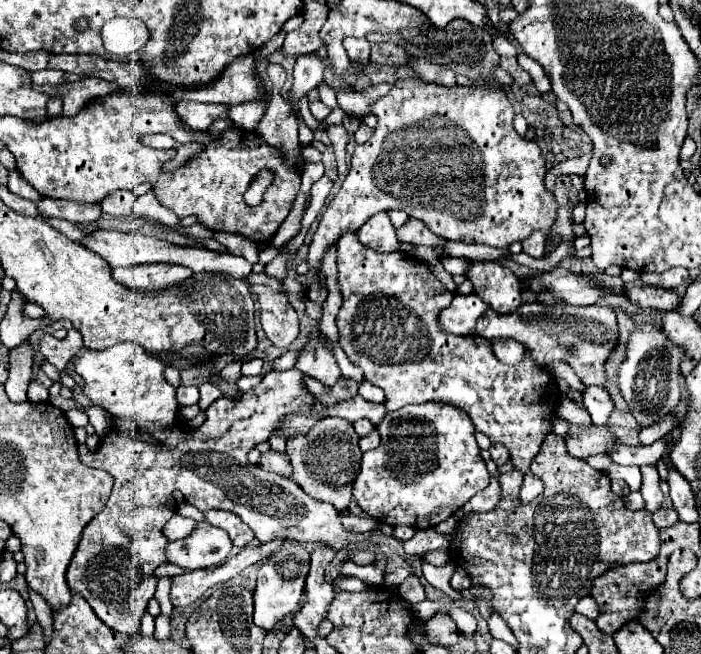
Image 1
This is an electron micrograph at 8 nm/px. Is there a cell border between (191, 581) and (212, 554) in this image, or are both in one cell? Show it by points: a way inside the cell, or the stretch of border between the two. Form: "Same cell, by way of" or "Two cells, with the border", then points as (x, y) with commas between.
Two cells, with the border (188, 570), (206, 569), (207, 567), (213, 568), (222, 565), (234, 552)

